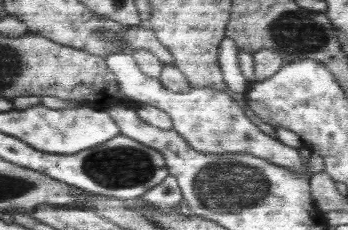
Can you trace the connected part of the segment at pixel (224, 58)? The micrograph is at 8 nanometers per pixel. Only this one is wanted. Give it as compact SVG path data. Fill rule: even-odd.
M225 36L219 45L219 67L227 87L245 97L245 93L249 90L251 83L247 82L247 78L243 78L237 55L239 55L237 44L231 38Z

